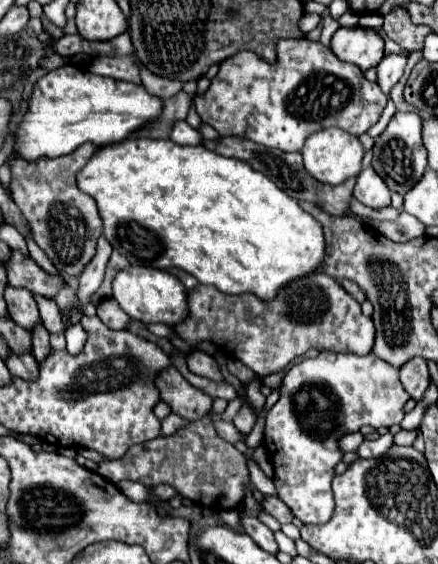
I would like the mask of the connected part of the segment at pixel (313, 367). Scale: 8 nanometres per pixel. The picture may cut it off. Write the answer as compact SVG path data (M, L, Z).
M321 351L315 359L305 359L293 365L281 385L279 385L279 401L269 409L264 429L263 445L271 455L273 463L273 481L279 491L279 499L289 505L294 516L303 523L325 523L333 515L333 493L331 479L333 467L341 461L341 449L337 441L345 433L355 433L363 425L391 427L401 423L403 405L409 401L407 391L399 381L399 371L395 371L387 361L367 353L359 357L357 353L331 353Z

